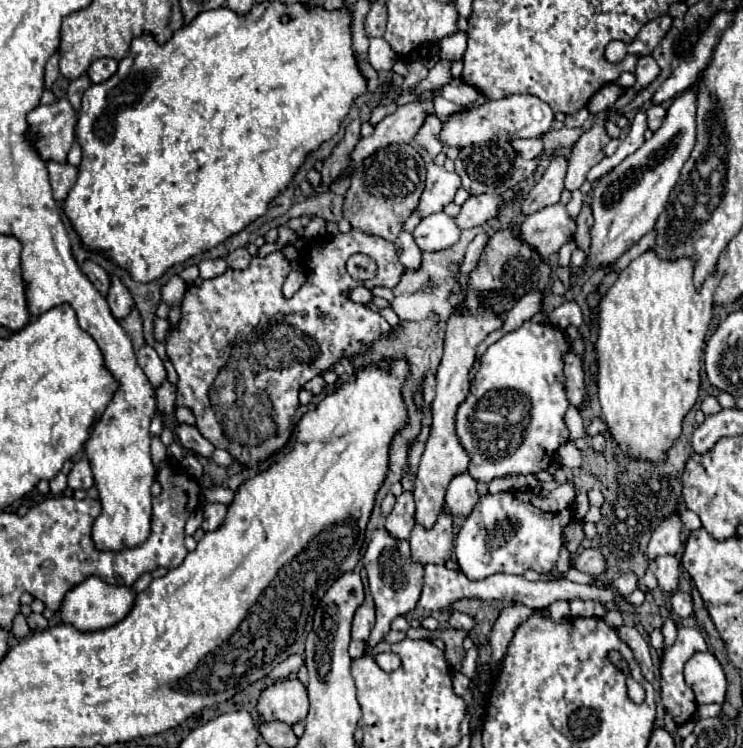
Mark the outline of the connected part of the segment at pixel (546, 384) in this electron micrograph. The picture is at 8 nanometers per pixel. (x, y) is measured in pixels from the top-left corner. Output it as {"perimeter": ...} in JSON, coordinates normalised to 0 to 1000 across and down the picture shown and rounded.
{"perimeter":[[[704,430],[696,441],[680,447],[669,455],[653,476],[647,479],[647,492],[639,500],[629,535],[618,543],[615,551],[615,578],[623,599],[634,610],[631,634],[645,644],[658,644],[680,634],[723,634],[725,628],[739,626],[744,610],[755,594],[766,588],[766,575],[760,567],[760,551],[766,535],[760,527],[760,503],[758,503],[758,476],[769,471],[769,460],[760,452],[758,441],[736,430]]]}

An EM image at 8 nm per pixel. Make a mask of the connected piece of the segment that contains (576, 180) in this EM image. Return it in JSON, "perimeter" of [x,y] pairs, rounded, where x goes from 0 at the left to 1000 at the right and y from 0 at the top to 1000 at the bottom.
{"perimeter":[[[822,144],[801,152],[795,171],[785,174],[779,187],[774,190],[774,195],[769,201],[769,211],[766,211],[763,235],[760,235],[763,254],[782,251],[793,225],[798,225],[803,217],[809,217],[814,211],[814,195],[822,187],[814,174],[820,152],[822,152]]]}

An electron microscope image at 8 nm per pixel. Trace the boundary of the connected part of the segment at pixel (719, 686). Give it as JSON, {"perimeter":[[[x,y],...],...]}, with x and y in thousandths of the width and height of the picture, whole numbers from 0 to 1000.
{"perimeter":[[[935,872],[922,888],[922,912],[935,925],[938,941],[973,941],[978,909],[968,882],[957,872]]]}

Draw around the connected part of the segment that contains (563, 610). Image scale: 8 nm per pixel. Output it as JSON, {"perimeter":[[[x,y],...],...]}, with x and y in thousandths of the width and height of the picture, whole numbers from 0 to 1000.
{"perimeter":[[[759,802],[744,806],[742,810],[738,810],[735,816],[744,829],[758,829],[758,826],[769,824],[766,805]]]}

